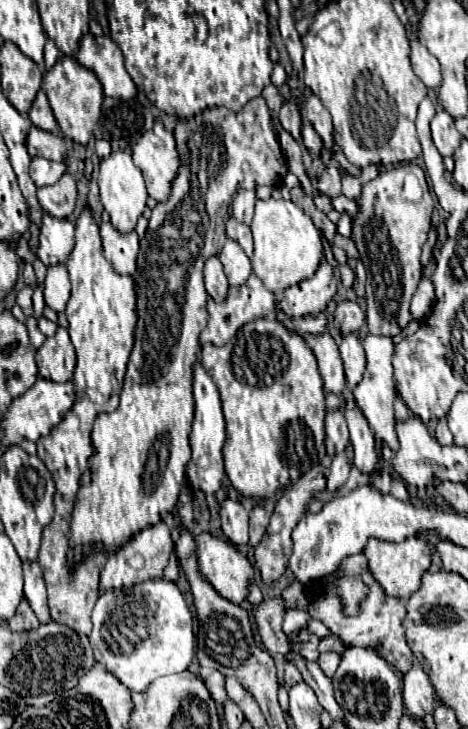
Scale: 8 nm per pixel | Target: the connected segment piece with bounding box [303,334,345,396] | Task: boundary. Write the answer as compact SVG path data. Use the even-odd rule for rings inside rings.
M329 334L303 336L303 338L319 362L319 372L323 378L325 392L333 392L333 394L341 396L341 392L345 388L345 374L343 374L343 364L341 364L335 340Z

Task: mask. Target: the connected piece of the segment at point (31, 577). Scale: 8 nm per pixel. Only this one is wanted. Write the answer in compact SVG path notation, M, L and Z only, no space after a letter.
M23 562L23 576L25 576L25 598L33 608L35 616L41 624L49 624L49 608L47 608L47 592L41 566L37 562Z

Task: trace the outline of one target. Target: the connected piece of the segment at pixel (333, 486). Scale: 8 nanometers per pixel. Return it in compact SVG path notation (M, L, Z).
M347 446L341 454L333 458L331 474L327 476L327 490L335 492L337 488L341 488L349 476L349 470L351 470L351 446Z

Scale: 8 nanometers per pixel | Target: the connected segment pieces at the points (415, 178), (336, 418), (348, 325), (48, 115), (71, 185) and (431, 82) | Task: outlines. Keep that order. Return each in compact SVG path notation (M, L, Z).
M417 164L381 172L375 180L363 184L361 210L353 216L353 236L359 256L367 268L367 324L369 332L383 336L399 334L411 320L411 296L421 280L421 246L431 230L431 212L435 202L429 194L425 172Z
M335 410L325 416L325 446L327 454L333 456L335 452L343 450L349 444L349 430L343 412Z
M341 302L333 308L333 324L339 326L343 334L357 332L365 324L365 312L357 302Z
M41 90L29 110L29 118L31 122L41 128L41 130L47 130L47 132L53 132L53 134L59 134L59 124L53 116L53 110L49 106L49 100L47 100L47 94Z
M63 174L59 182L51 186L37 188L37 200L45 212L51 212L55 218L67 218L75 210L77 188L71 174Z
M419 40L411 42L411 66L413 66L413 72L425 82L427 88L439 86L439 80L441 80L439 62L427 52L427 48Z

